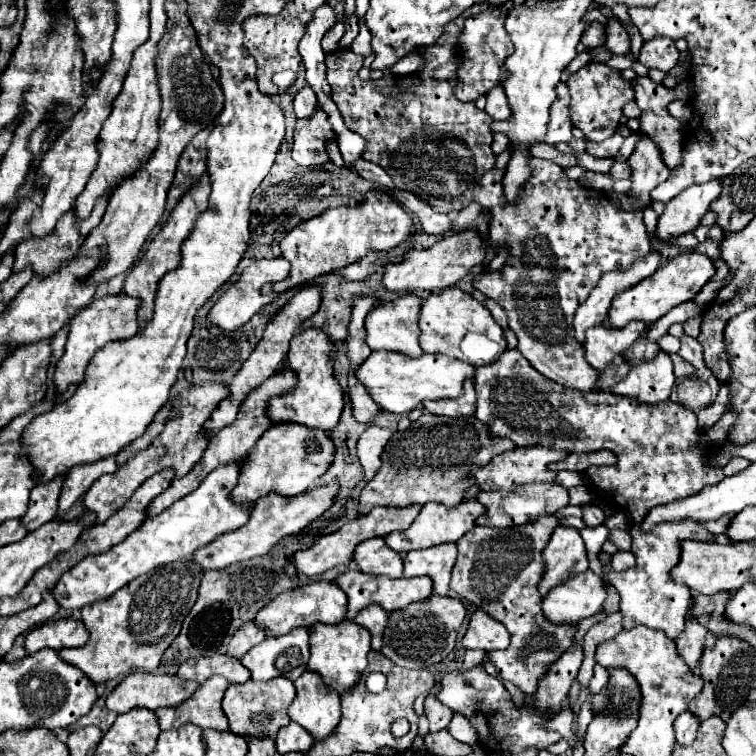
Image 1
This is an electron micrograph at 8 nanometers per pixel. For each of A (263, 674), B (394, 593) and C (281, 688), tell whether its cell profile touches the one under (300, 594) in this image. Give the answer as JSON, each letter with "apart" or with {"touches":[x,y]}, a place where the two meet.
{"A":{"touches":[287,632]},"B":{"touches":[344,594]},"C":"apart"}

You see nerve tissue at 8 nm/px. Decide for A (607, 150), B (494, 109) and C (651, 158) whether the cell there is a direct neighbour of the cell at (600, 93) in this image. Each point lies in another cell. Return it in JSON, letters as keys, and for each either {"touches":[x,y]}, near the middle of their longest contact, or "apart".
{"A":{"touches":[604,139]},"B":"apart","C":"apart"}

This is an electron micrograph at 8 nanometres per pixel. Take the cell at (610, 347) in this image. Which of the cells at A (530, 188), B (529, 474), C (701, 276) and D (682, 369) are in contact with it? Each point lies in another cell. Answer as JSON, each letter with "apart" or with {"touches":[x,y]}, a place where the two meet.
{"A":{"touches":[587,360]},"B":"apart","C":{"touches":[626,324]},"D":"apart"}

